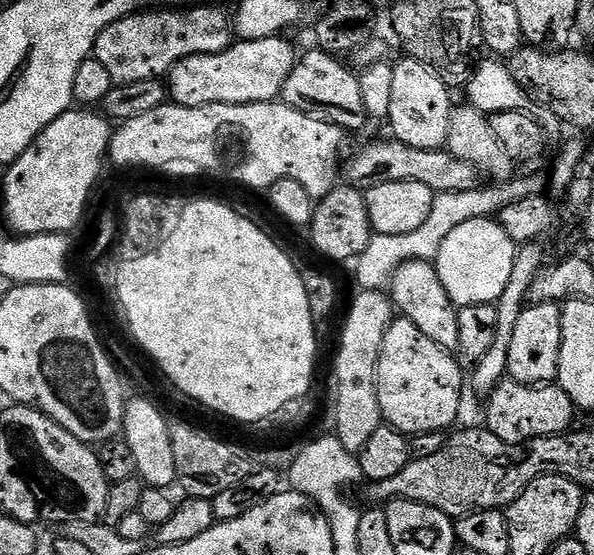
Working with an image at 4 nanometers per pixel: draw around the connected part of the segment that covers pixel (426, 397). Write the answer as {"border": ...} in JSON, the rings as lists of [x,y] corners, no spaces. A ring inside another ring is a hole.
{"border":[[[391,322],[381,343],[375,386],[386,424],[408,435],[443,433],[450,430],[463,405],[465,370],[448,350],[421,335],[413,323]]]}

